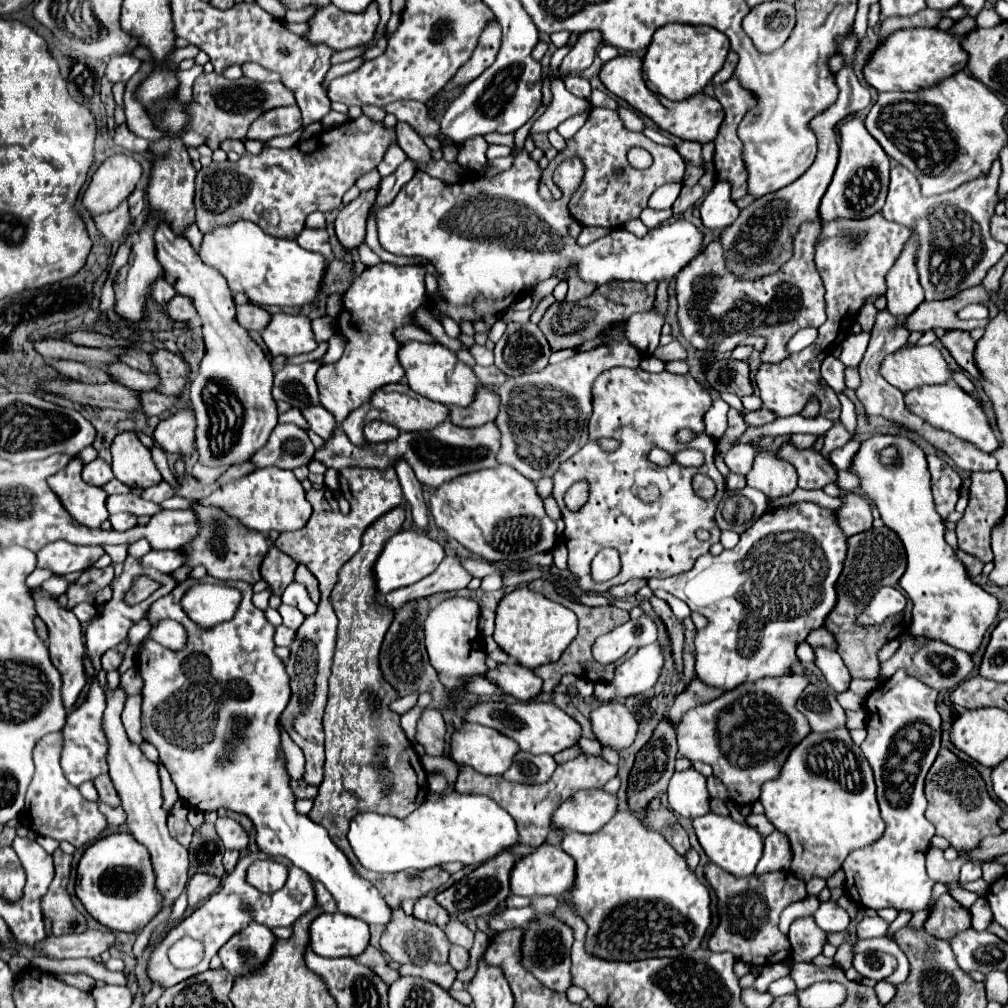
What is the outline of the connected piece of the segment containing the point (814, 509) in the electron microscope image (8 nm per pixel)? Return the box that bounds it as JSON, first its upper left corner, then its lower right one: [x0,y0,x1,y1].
[651,502,847,690]

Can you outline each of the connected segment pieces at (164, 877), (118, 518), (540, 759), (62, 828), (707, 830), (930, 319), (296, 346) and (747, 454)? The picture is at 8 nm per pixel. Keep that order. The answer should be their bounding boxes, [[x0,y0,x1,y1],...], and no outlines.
[[97,670,189,906],[109,514,137,532],[503,752,557,784],[19,732,107,848],[693,812,763,876],[905,286,997,332],[263,314,317,356],[723,444,755,476]]

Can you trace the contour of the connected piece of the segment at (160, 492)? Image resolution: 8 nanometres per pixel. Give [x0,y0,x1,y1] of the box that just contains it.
[141,480,173,504]

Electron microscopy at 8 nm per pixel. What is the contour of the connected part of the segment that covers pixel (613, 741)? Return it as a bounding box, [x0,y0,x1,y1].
[591,700,637,750]

